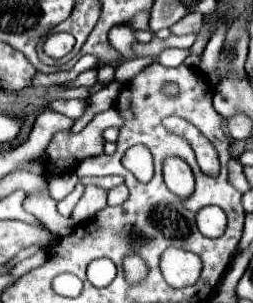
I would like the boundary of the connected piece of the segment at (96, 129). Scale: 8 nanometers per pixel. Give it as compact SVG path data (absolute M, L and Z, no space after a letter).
M116 109L98 113L80 133L62 131L54 133L50 147L44 149L44 169L50 177L70 175L76 171L80 161L104 153L104 129L120 127L122 117Z

